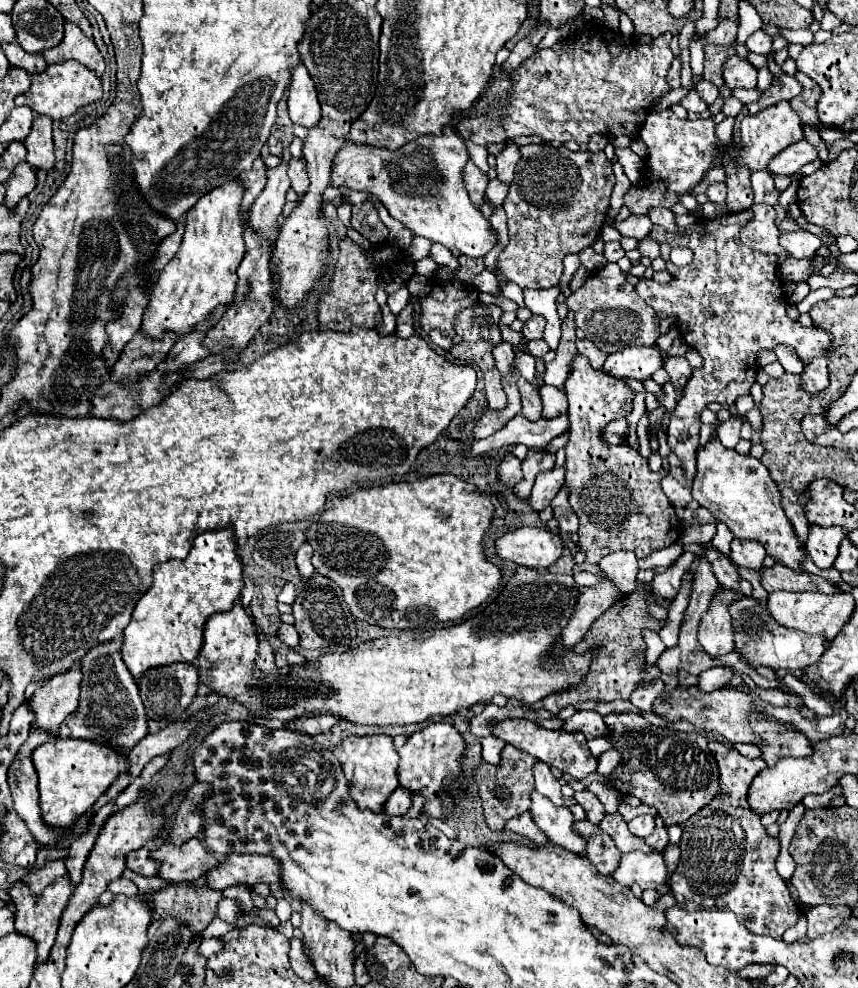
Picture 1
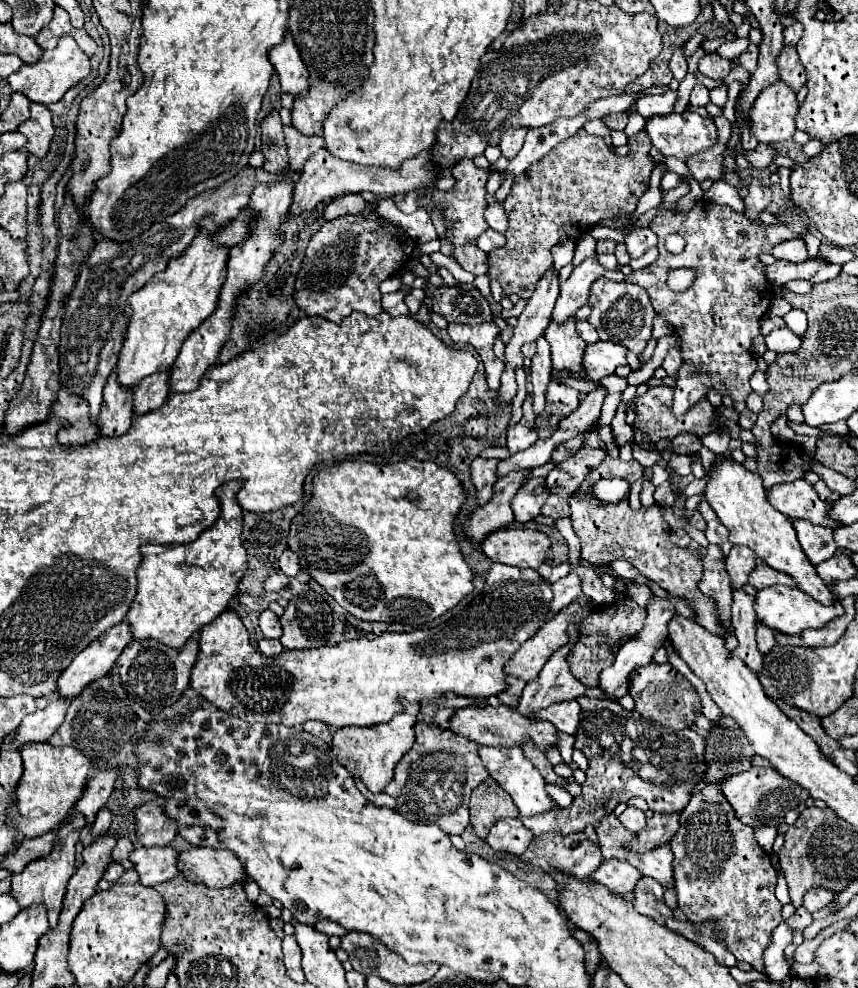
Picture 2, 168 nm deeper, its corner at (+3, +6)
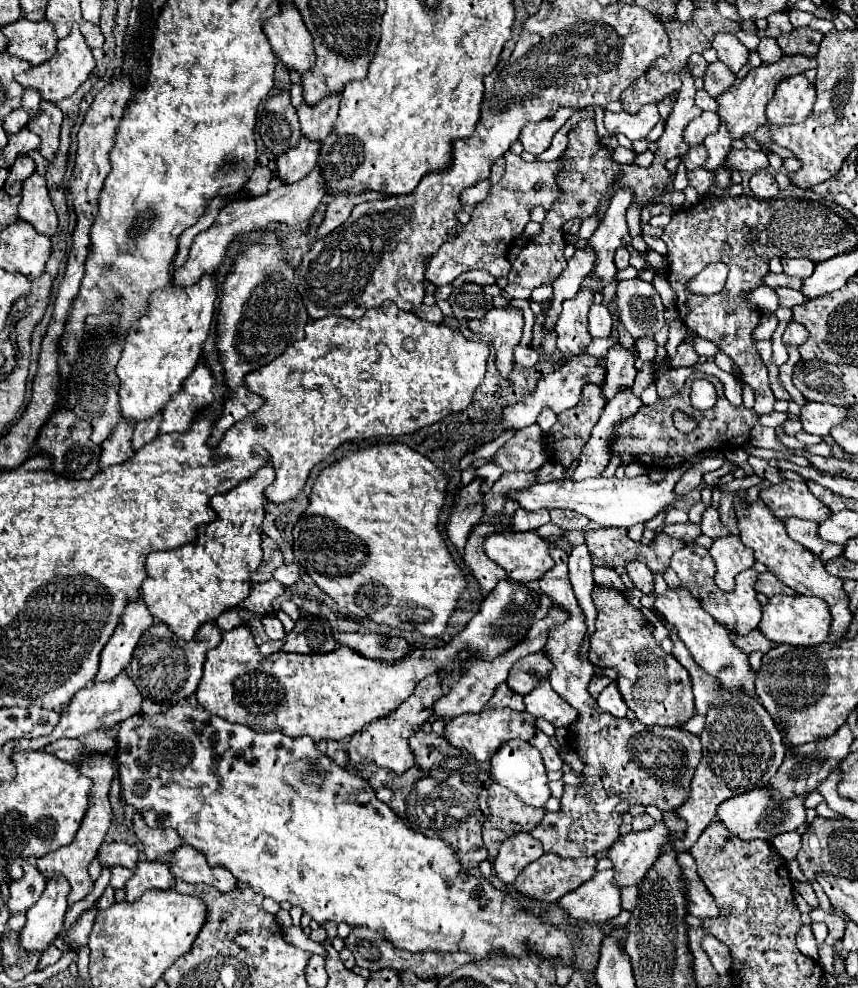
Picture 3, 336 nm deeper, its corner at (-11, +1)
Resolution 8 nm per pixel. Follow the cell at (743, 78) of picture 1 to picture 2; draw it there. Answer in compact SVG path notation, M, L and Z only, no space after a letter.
M750 42L750 46L748 46L748 48L746 48L738 58L736 58L742 66L746 66L748 72L756 70L756 62L758 62L758 54L756 54L756 50L758 50L758 46Z

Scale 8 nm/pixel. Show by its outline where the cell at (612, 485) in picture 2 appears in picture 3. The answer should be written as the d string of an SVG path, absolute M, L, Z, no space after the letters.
M678 465L668 469L666 479L660 483L652 483L646 475L634 477L634 479L618 479L618 477L600 477L600 479L584 479L584 481L572 481L568 477L552 483L536 483L528 489L508 493L508 497L516 499L522 509L526 511L540 511L540 509L572 509L580 515L586 515L590 521L594 521L600 527L632 527L636 523L650 521L658 511L670 507L674 503L672 489L680 475L690 465Z

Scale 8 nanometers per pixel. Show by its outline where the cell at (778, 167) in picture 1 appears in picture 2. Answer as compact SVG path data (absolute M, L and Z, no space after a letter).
M758 144L752 152L744 154L744 158L756 170L766 170L772 164L772 156L776 156L776 152L770 146L766 146L766 144Z

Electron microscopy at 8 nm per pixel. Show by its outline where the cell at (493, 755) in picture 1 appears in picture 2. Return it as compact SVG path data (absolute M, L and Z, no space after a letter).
M480 746L478 748L478 754L480 754L480 760L482 764L486 766L490 778L500 786L504 788L512 802L516 804L516 808L520 810L520 816L536 816L544 810L552 810L556 808L558 804L548 796L546 792L546 782L542 778L542 774L534 768L534 764L524 756L522 748L520 746L512 746L512 748L506 748L506 746Z

